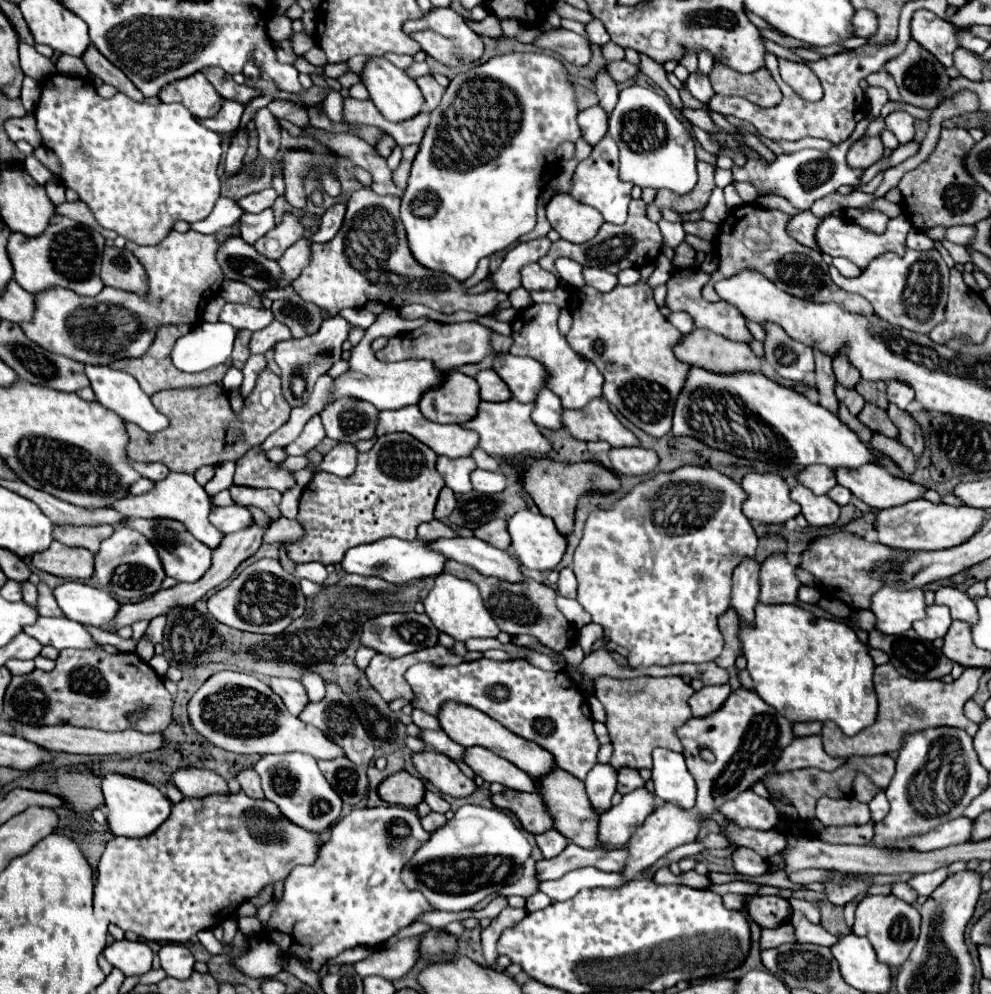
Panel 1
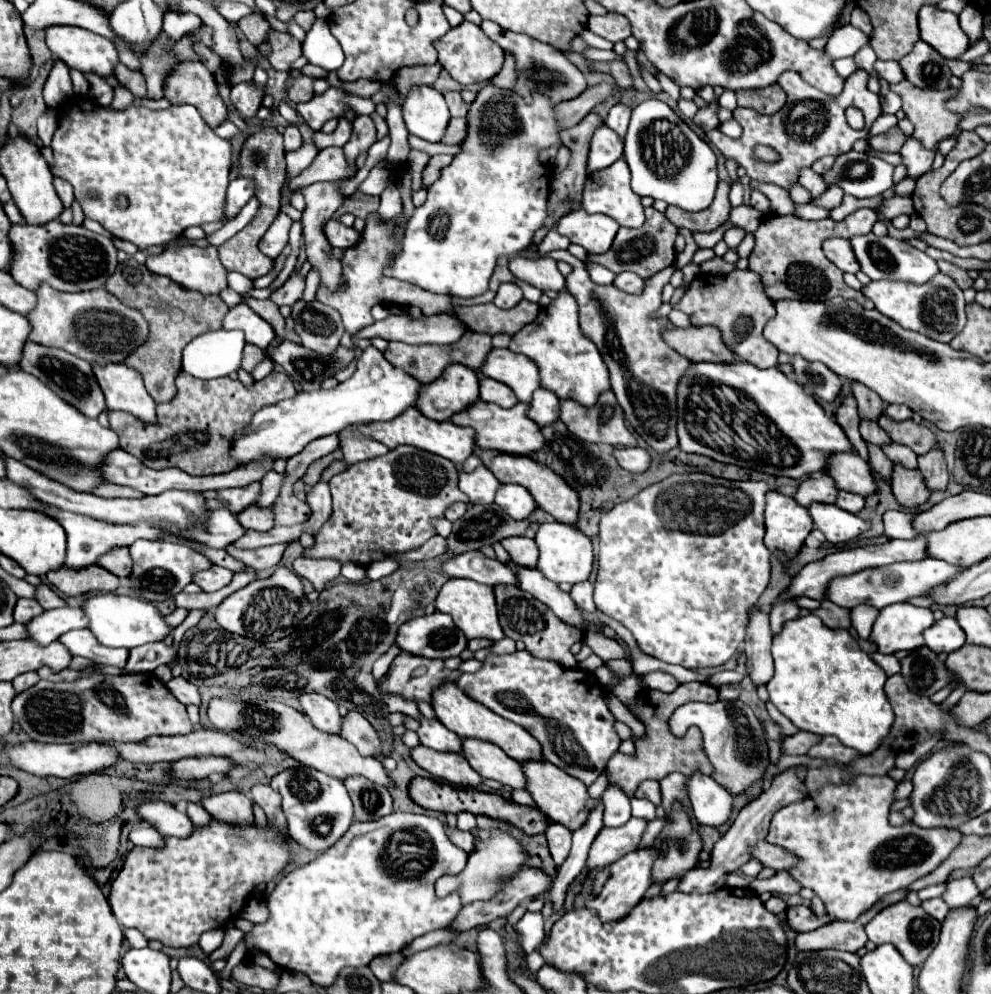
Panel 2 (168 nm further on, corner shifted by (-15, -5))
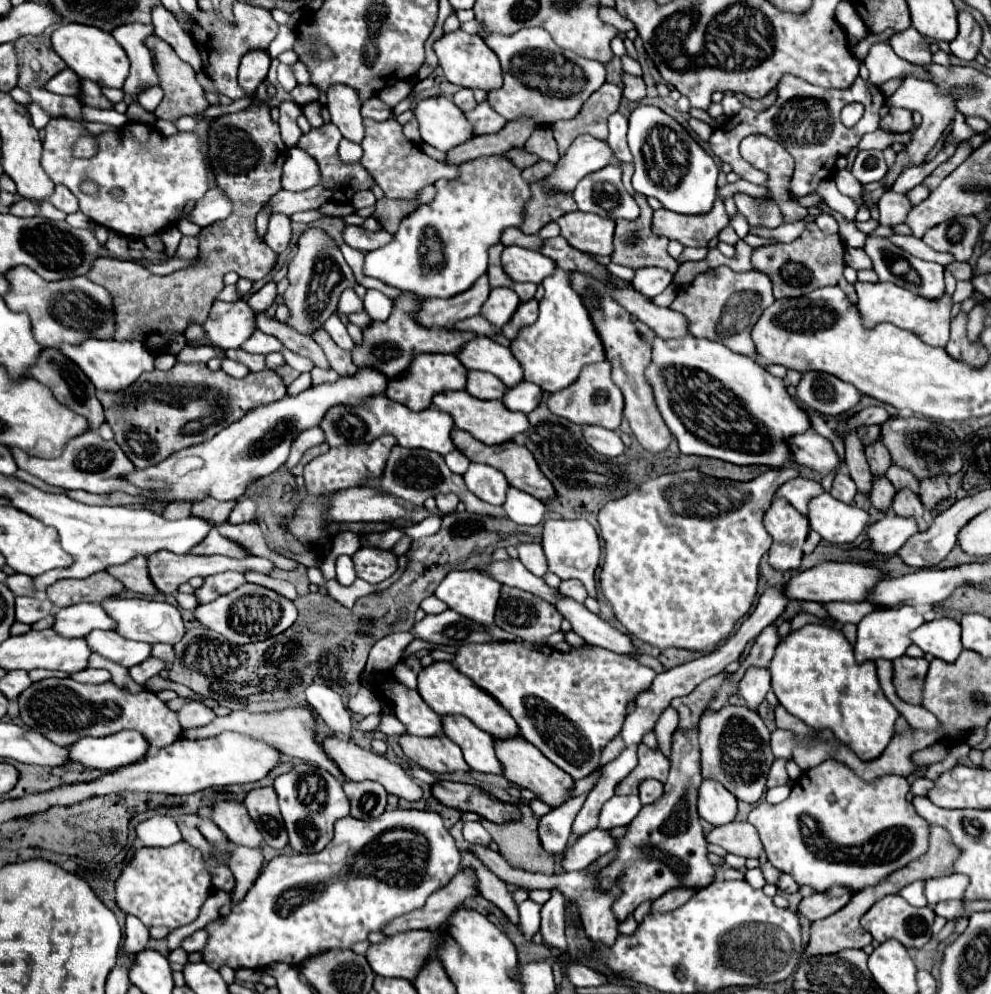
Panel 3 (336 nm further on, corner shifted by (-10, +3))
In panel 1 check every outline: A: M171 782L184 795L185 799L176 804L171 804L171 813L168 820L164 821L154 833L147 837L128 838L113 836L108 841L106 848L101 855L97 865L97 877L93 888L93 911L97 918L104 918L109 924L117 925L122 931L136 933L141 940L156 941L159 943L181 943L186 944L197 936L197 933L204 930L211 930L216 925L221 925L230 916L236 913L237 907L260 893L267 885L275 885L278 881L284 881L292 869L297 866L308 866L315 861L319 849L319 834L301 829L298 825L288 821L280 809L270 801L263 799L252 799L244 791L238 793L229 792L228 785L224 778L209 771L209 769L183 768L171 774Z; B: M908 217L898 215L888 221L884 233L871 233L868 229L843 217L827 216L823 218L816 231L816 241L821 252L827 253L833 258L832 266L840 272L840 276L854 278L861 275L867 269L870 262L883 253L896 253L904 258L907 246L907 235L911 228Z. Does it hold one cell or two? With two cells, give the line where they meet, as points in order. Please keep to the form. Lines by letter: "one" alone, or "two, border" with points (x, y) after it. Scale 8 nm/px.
A: two, border (229, 794), (190, 798), (187, 796), (185, 798)
B: two, border (833, 258), (843, 256), (850, 260), (860, 272)

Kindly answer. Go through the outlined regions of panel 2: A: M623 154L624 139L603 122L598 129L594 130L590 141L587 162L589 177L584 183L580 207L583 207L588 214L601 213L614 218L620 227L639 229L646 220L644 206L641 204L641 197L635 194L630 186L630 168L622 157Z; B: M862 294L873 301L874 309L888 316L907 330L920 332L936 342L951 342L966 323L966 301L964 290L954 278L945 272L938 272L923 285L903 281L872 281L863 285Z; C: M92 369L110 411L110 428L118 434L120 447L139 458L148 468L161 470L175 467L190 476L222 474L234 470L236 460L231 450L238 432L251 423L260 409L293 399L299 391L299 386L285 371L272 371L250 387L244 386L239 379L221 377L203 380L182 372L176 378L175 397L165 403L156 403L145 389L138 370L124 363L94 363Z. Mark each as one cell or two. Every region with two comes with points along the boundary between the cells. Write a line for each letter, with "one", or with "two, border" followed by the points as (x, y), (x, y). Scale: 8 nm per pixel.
A: two, border (622, 157), (594, 171), (589, 176)
B: one
C: two, border (157, 403), (155, 407), (156, 424), (144, 423), (127, 411), (110, 411)

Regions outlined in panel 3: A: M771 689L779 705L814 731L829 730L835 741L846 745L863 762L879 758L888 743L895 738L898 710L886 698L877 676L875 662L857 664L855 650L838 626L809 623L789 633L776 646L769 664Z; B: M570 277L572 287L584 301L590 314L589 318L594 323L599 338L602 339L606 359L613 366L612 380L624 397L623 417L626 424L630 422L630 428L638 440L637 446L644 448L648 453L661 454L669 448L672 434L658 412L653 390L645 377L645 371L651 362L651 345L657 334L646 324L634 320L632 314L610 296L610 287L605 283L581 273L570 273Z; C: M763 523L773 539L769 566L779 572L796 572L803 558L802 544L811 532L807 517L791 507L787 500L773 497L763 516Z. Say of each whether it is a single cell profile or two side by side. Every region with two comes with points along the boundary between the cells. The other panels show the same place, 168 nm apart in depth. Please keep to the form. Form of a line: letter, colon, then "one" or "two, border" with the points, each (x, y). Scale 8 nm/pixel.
A: one
B: one
C: one

